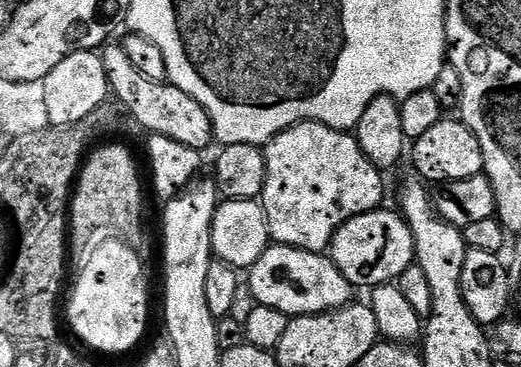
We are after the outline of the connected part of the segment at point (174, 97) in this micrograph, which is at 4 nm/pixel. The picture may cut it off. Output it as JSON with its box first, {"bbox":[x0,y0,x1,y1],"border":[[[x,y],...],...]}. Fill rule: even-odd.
{"bbox":[100,45,214,152],"border":[[[106,45],[100,51],[103,68],[107,68],[107,80],[112,97],[117,97],[122,102],[120,105],[132,121],[134,118],[143,129],[149,130],[150,135],[167,136],[179,144],[187,144],[187,148],[198,152],[205,152],[209,145],[214,145],[211,116],[203,108],[203,104],[199,104],[199,100],[187,96],[187,92],[168,81],[147,80],[147,76],[143,76],[143,72],[139,72],[139,68],[135,68],[135,64],[127,60],[124,45],[113,45]]]}

